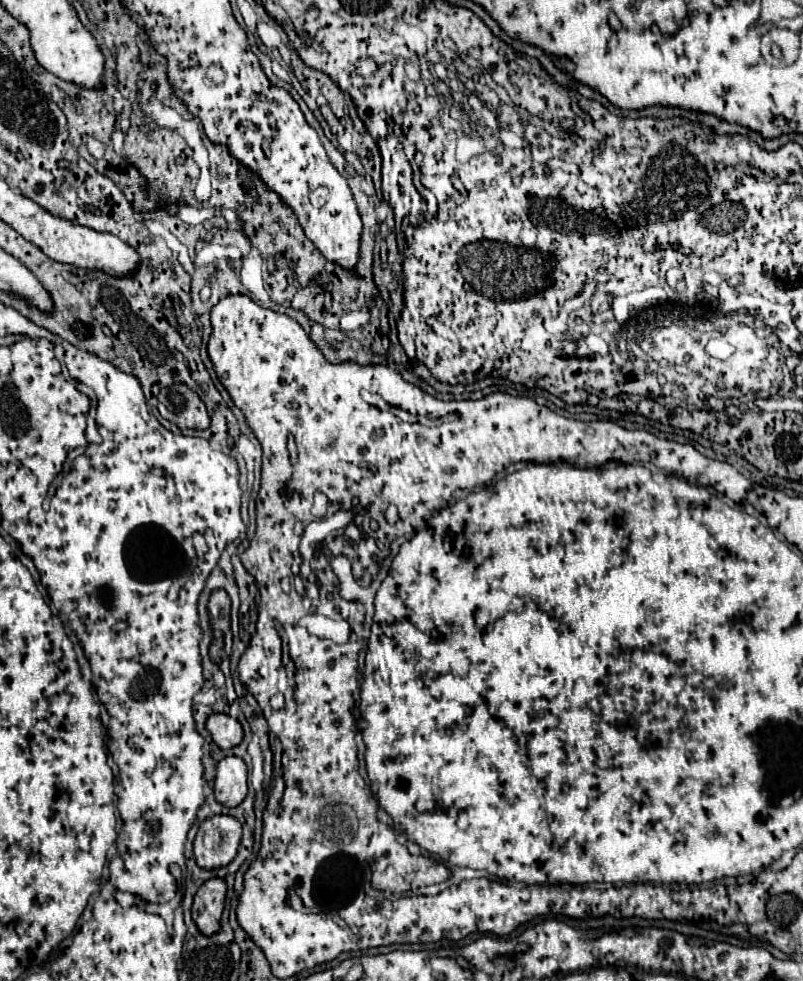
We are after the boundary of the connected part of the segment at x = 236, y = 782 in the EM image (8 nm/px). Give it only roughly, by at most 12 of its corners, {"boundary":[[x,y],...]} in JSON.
{"boundary":[[229,755],[215,767],[215,799],[237,807],[247,795],[247,767]]}

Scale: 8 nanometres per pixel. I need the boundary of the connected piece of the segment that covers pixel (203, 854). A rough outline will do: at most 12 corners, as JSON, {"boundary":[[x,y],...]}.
{"boundary":[[213,815],[199,825],[195,861],[217,869],[233,861],[241,823]]}

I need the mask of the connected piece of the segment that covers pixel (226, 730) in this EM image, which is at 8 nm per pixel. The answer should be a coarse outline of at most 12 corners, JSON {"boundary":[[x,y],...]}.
{"boundary":[[211,713],[205,723],[221,749],[231,749],[243,739],[237,719]]}

